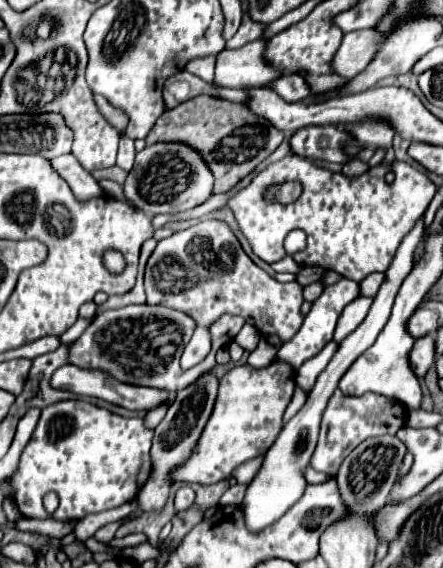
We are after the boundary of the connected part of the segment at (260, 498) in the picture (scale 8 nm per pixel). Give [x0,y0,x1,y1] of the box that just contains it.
[241,218,425,532]

